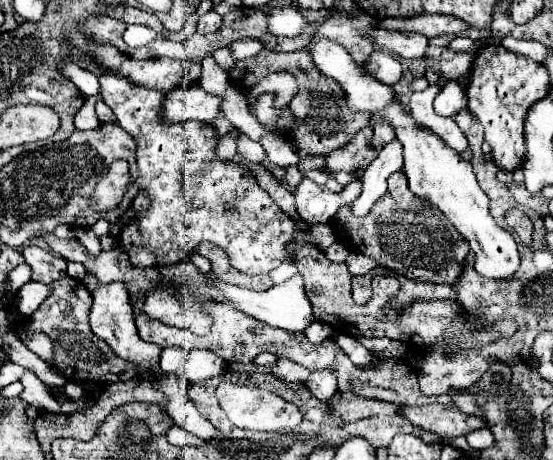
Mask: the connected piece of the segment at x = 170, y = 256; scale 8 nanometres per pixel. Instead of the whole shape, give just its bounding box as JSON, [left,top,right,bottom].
[72,56,306,274]

